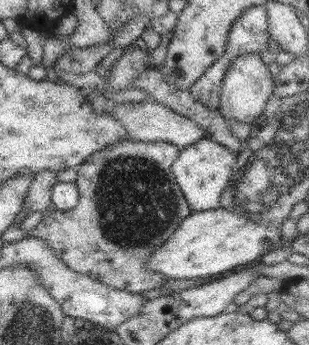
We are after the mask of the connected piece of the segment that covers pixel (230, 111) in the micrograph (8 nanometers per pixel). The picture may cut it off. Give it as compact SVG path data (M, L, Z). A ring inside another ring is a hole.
M247 52L242 56L237 56L233 58L223 78L218 109L225 119L233 118L242 124L251 126L262 118L268 98L273 95L274 85L275 78L271 75L268 65L260 58L260 54Z

